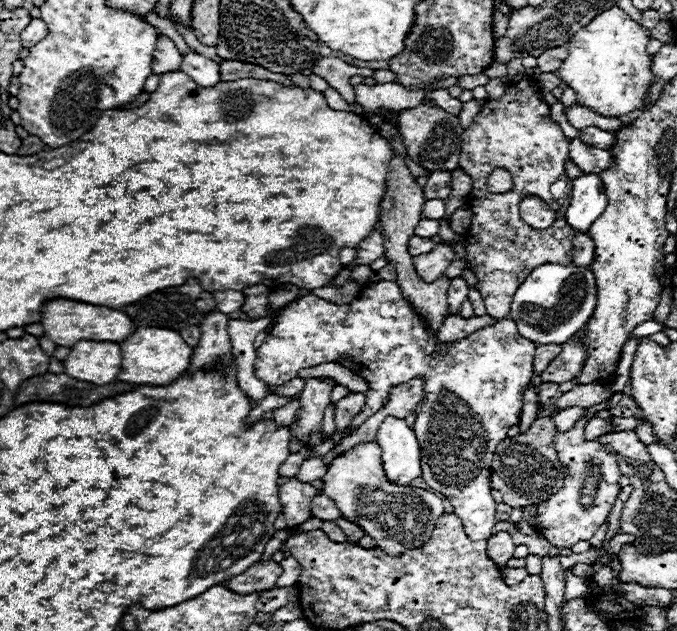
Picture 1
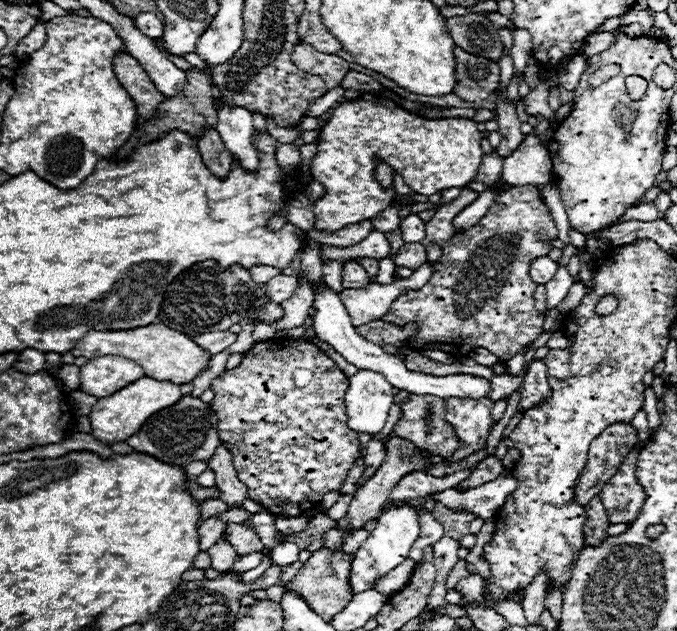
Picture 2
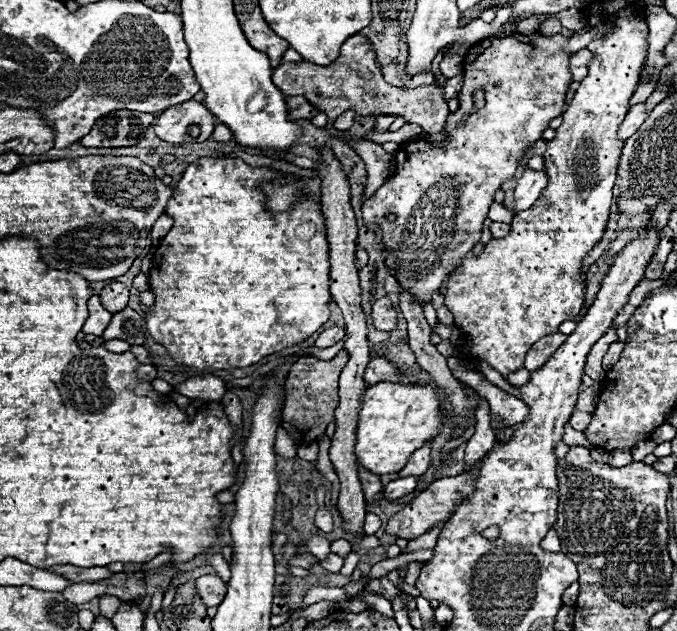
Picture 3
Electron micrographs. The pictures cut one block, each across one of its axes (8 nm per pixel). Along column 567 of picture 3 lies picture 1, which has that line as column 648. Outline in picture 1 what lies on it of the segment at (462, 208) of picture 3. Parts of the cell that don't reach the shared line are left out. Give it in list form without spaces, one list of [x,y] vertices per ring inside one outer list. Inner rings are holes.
[[[610,8],[610,10],[602,12],[600,16],[596,16],[588,26],[580,28],[580,32],[576,32],[572,36],[572,40],[568,42],[568,48],[570,48],[568,58],[558,68],[556,76],[576,92],[578,106],[590,108],[596,114],[606,116],[606,118],[620,118],[634,110],[646,108],[646,94],[654,82],[654,76],[650,70],[652,56],[646,52],[650,36],[646,32],[648,30],[644,26],[640,26],[638,22],[634,22],[626,12],[622,12],[620,8]]]

